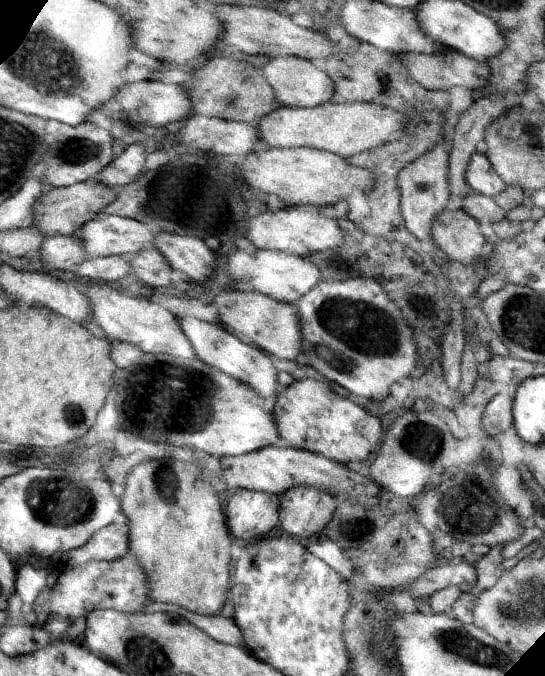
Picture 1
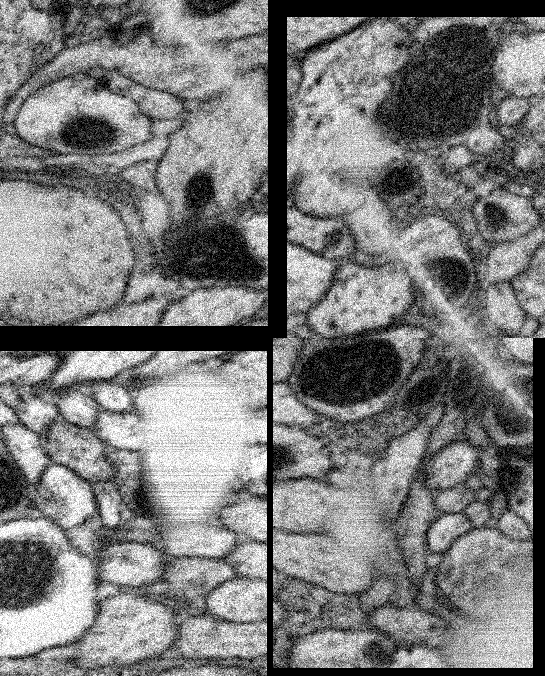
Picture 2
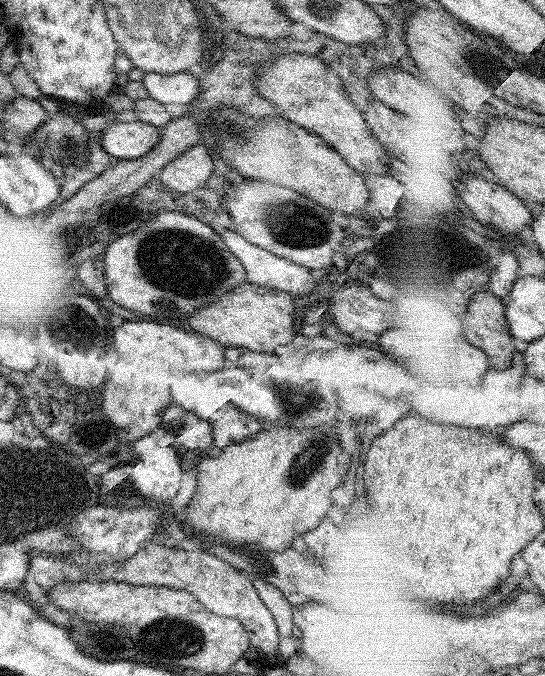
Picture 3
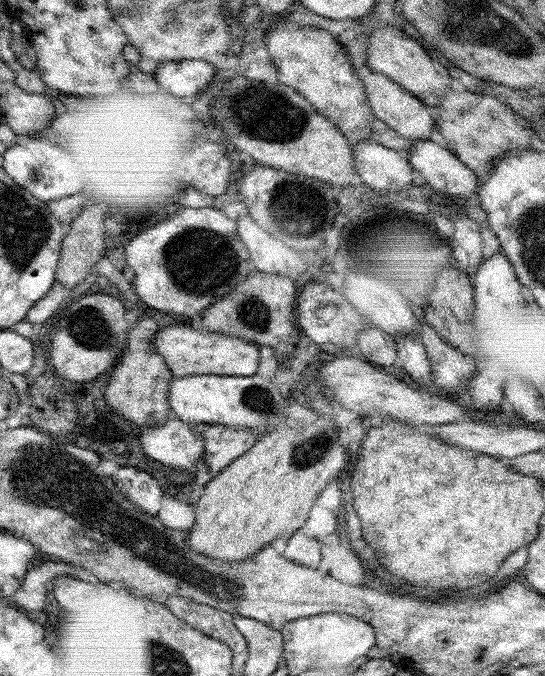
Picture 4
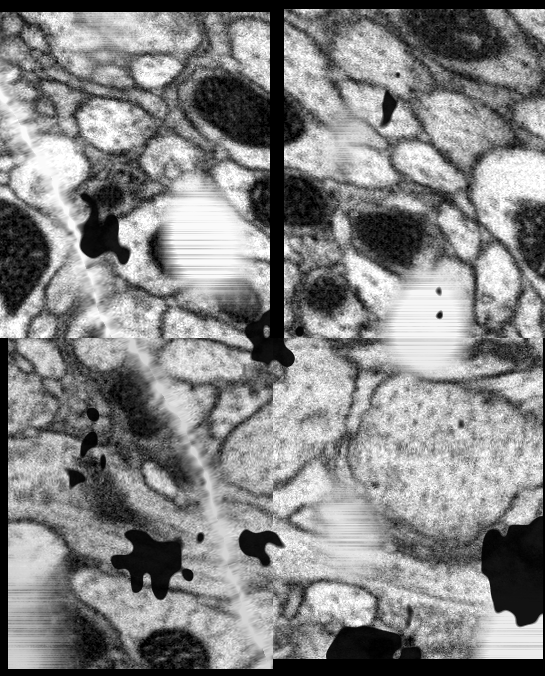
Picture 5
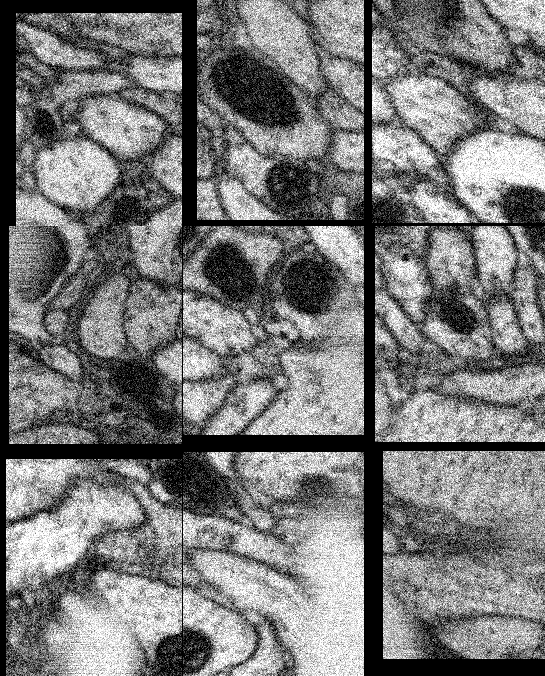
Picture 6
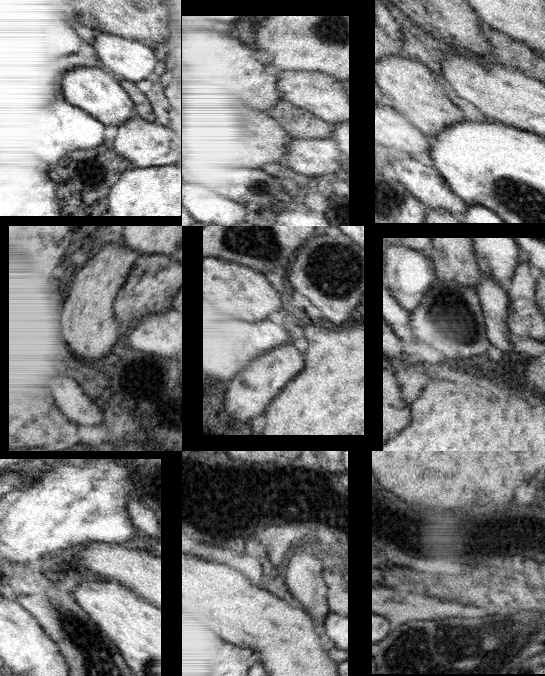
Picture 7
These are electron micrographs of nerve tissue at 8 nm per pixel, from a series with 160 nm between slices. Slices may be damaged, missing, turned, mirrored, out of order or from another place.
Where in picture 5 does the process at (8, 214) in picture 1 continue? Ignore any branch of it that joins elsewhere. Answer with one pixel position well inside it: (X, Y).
(528, 320)

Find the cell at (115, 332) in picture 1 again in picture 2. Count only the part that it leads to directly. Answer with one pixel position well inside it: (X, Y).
(104, 359)

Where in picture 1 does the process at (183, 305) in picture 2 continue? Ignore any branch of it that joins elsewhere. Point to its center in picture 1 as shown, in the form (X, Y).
(215, 346)

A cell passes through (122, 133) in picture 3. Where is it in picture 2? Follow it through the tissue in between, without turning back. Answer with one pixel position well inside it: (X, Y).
(451, 464)

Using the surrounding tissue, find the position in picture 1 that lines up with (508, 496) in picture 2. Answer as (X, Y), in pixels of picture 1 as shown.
(544, 233)

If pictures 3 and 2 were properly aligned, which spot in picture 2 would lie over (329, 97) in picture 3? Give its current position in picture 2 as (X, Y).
(332, 573)

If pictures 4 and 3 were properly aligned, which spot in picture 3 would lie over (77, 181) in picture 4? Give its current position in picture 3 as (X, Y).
(56, 184)

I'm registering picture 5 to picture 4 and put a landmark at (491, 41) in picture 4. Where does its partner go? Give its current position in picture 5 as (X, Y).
(498, 54)

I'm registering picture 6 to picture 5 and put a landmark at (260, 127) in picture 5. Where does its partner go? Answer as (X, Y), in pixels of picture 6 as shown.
(284, 114)

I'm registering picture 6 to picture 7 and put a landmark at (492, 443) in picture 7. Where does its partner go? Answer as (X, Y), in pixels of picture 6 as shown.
(487, 433)

